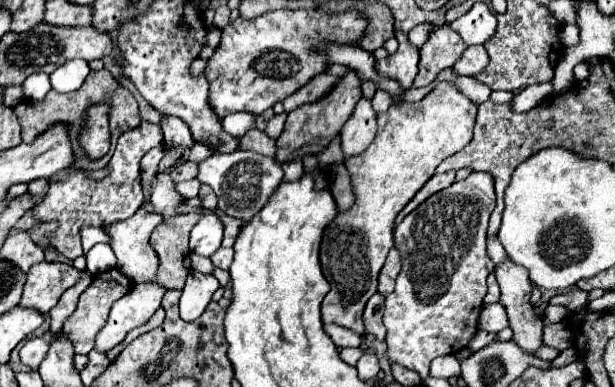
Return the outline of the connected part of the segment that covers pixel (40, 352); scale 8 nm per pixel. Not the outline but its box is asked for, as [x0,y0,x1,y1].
[19,332,53,370]

